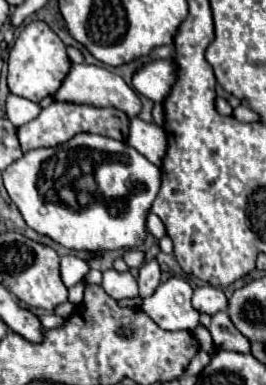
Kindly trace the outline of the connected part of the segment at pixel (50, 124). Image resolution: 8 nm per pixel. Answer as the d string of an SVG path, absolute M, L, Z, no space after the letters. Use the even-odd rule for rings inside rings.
M52 101L46 109L40 111L36 119L18 127L18 139L20 139L24 153L30 149L38 149L38 147L56 147L60 143L66 143L78 133L98 133L98 135L106 135L118 141L126 141L128 139L128 115L112 107L90 107L90 105Z

